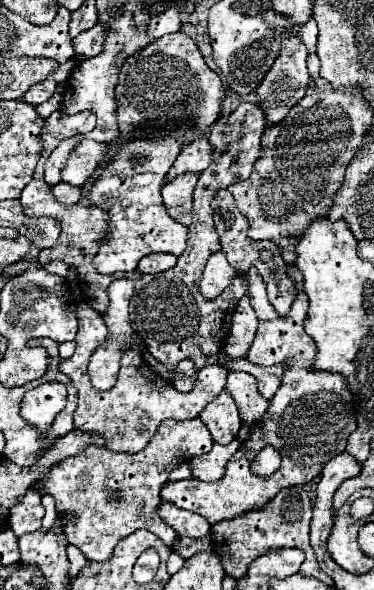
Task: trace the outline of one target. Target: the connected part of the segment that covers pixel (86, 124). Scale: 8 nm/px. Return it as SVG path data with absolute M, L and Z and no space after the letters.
M55 111L49 115L49 119L45 119L45 127L43 127L43 153L41 159L37 163L35 169L35 179L43 179L45 173L45 163L51 155L51 151L67 137L77 135L77 133L89 133L95 127L97 117L91 111L81 111L77 115L67 115L63 111Z

